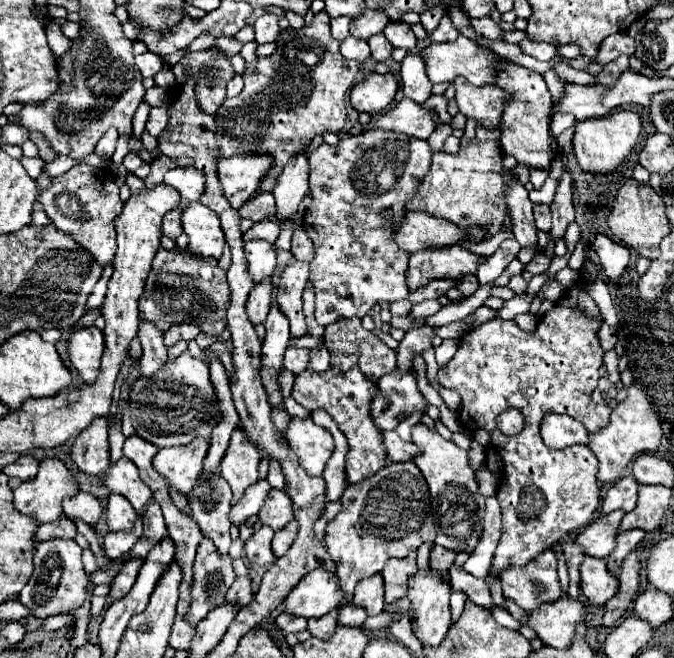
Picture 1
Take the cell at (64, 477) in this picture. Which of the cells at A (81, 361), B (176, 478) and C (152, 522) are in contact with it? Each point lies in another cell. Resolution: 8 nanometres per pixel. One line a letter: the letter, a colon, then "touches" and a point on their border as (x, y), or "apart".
A: apart
B: apart
C: apart

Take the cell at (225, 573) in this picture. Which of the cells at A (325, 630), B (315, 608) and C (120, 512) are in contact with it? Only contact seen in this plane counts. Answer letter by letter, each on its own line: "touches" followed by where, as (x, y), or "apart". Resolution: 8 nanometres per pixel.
A: apart
B: apart
C: apart

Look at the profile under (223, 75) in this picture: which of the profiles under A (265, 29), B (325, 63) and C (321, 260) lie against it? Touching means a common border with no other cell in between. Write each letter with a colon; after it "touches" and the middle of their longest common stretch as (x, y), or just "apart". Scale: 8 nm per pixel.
A: apart
B: touches (221, 106)
C: apart

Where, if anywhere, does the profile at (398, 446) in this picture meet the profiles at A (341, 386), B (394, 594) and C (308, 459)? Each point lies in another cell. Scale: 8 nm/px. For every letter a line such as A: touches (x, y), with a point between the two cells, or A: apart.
A: touches (385, 446)
B: apart
C: apart

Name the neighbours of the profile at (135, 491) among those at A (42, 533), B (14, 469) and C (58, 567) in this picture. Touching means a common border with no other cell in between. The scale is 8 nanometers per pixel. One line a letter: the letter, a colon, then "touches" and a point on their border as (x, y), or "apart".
A: apart
B: apart
C: apart

